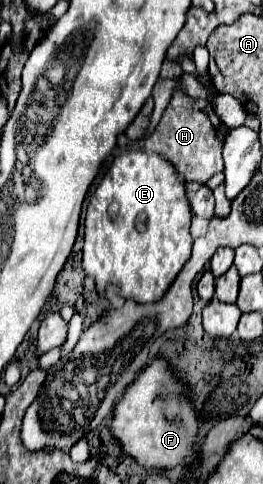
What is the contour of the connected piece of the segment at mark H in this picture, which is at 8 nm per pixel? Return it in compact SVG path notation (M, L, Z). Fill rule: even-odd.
M175 87L173 97L163 113L161 123L145 139L145 149L149 153L165 155L173 165L177 165L179 173L187 181L197 181L199 185L205 185L215 173L223 171L223 159L221 149L225 141L227 129L219 129L221 121L217 119L211 103L207 99L191 99L183 87Z

